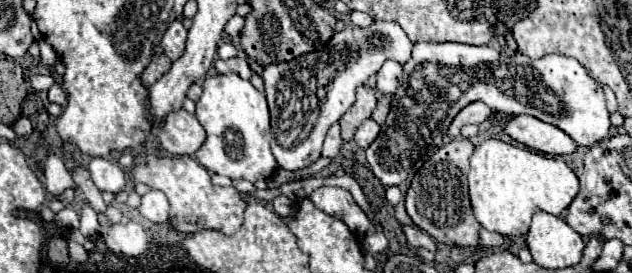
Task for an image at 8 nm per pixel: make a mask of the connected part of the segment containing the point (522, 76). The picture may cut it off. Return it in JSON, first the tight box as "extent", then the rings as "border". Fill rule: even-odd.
{"extent":[366,43,612,187],"border":[[[414,43],[412,57],[408,63],[404,63],[404,83],[392,97],[388,119],[382,125],[380,135],[366,149],[366,161],[372,173],[382,181],[384,187],[404,183],[414,163],[426,157],[428,149],[440,147],[444,143],[444,135],[448,133],[452,119],[474,101],[484,101],[492,111],[510,115],[532,115],[536,119],[542,119],[550,125],[560,127],[576,141],[576,145],[584,147],[592,147],[602,141],[612,127],[602,87],[572,57],[546,55],[532,61],[522,53],[514,53],[510,57],[496,53],[486,45],[476,47],[464,43]]]}

